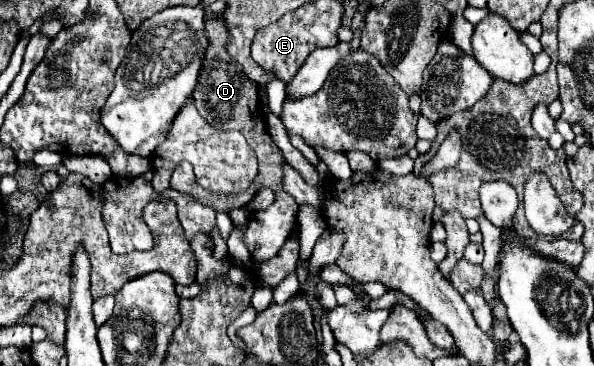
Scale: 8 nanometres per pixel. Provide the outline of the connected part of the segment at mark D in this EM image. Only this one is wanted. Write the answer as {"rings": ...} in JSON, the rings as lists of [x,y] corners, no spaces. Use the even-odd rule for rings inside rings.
{"rings":[[[222,18],[216,20],[206,20],[206,30],[208,30],[208,38],[210,38],[210,48],[208,54],[204,56],[204,74],[200,74],[200,86],[196,88],[196,98],[194,104],[200,112],[202,118],[218,118],[220,122],[226,122],[226,130],[238,130],[244,134],[244,138],[248,140],[250,148],[256,152],[258,156],[258,164],[260,164],[260,172],[256,176],[256,180],[252,182],[252,186],[238,194],[238,196],[222,196],[222,194],[210,194],[206,190],[198,188],[198,200],[202,204],[208,204],[212,208],[216,208],[218,212],[232,212],[236,208],[244,208],[252,202],[252,198],[256,196],[256,192],[264,186],[272,188],[274,192],[282,190],[282,178],[284,178],[284,156],[282,150],[276,146],[274,138],[268,132],[268,126],[264,122],[264,116],[258,110],[250,108],[250,100],[254,96],[258,96],[258,84],[252,82],[242,70],[240,64],[228,54],[226,44],[228,44],[228,30]]]}

